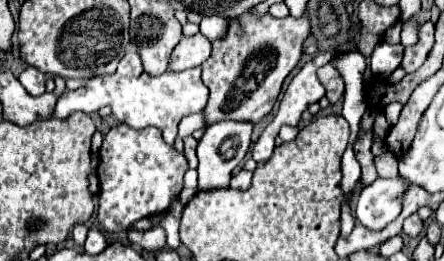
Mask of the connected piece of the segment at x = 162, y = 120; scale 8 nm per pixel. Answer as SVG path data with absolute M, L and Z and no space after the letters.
M129 49L125 57L119 61L115 75L93 77L87 81L87 85L75 91L65 91L55 105L55 117L65 119L71 111L93 113L101 107L111 107L113 117L119 123L127 123L133 129L143 129L153 125L161 129L165 143L173 145L179 121L187 115L199 113L205 107L207 95L209 95L209 89L201 81L201 67L193 67L179 73L169 69L159 77L151 77L141 69L141 59L137 57L137 51Z

